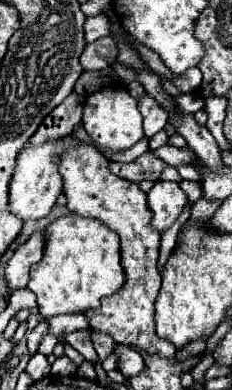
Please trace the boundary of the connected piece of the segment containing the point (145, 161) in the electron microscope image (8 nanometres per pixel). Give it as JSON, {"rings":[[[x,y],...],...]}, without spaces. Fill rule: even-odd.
{"rings":[[[146,150],[138,160],[130,162],[130,164],[118,164],[118,162],[110,162],[108,168],[110,172],[114,172],[116,176],[128,180],[128,182],[142,182],[142,180],[160,180],[160,174],[162,170],[166,168],[168,164],[162,162],[154,152]]]}

